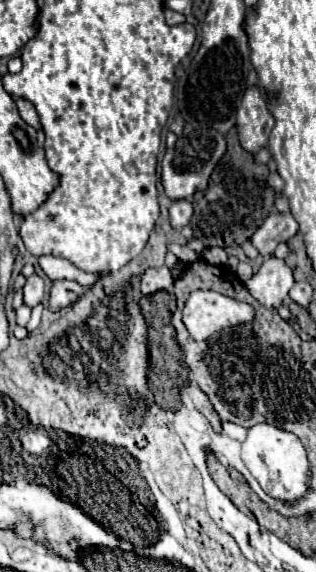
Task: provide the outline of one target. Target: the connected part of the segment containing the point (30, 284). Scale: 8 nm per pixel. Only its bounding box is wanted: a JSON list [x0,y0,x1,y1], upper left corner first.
[23,274,45,308]

